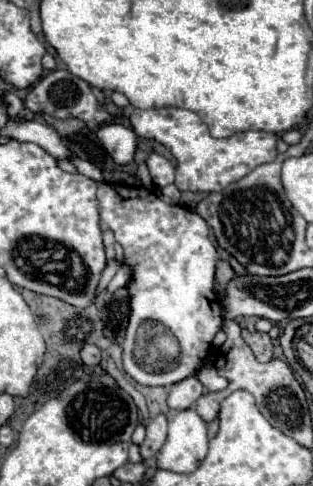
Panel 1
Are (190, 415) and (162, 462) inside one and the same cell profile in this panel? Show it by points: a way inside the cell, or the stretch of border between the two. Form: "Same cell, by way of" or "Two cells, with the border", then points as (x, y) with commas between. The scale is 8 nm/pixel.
Same cell, by way of (179, 437)

